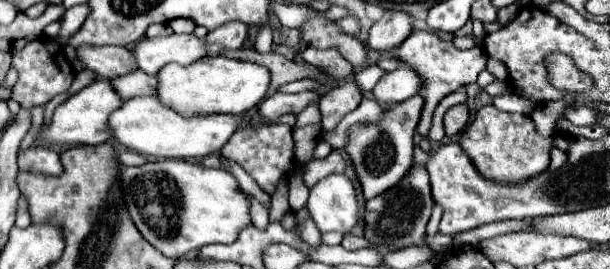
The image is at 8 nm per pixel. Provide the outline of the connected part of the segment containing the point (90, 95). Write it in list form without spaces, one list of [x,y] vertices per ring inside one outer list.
[[[104,79],[94,81],[92,85],[84,87],[76,95],[72,95],[68,101],[56,107],[52,121],[40,127],[36,143],[40,145],[100,145],[110,141],[108,137],[108,117],[116,105],[120,105],[120,97],[116,97],[116,91],[112,85]]]

